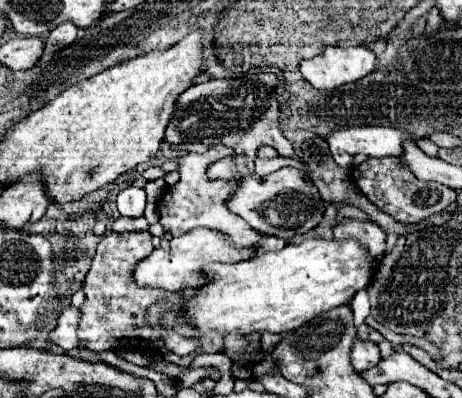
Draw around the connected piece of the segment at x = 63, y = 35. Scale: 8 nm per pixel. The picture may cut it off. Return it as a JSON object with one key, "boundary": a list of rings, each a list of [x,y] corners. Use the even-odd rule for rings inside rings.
{"boundary":[[[62,23],[58,25],[54,31],[50,31],[48,39],[46,39],[46,53],[54,53],[60,51],[68,45],[72,45],[78,37],[78,27],[74,23]]]}

